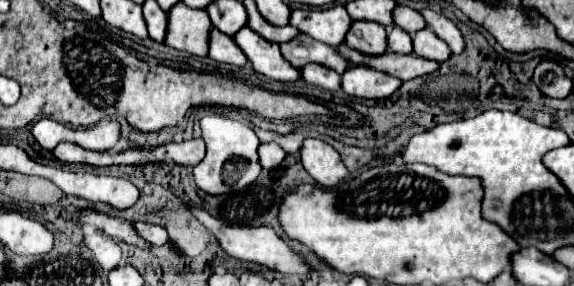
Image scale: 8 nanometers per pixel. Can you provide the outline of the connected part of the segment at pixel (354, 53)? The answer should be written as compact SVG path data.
M340 44L338 54L342 54L346 60L352 60L352 64L364 64L364 66L372 66L376 70L382 70L390 76L400 78L402 82L412 80L416 76L424 76L430 74L432 70L438 68L438 62L434 60L426 60L420 58L416 54L394 54L394 52L386 52L382 56L366 56L354 48L348 48L346 44Z

